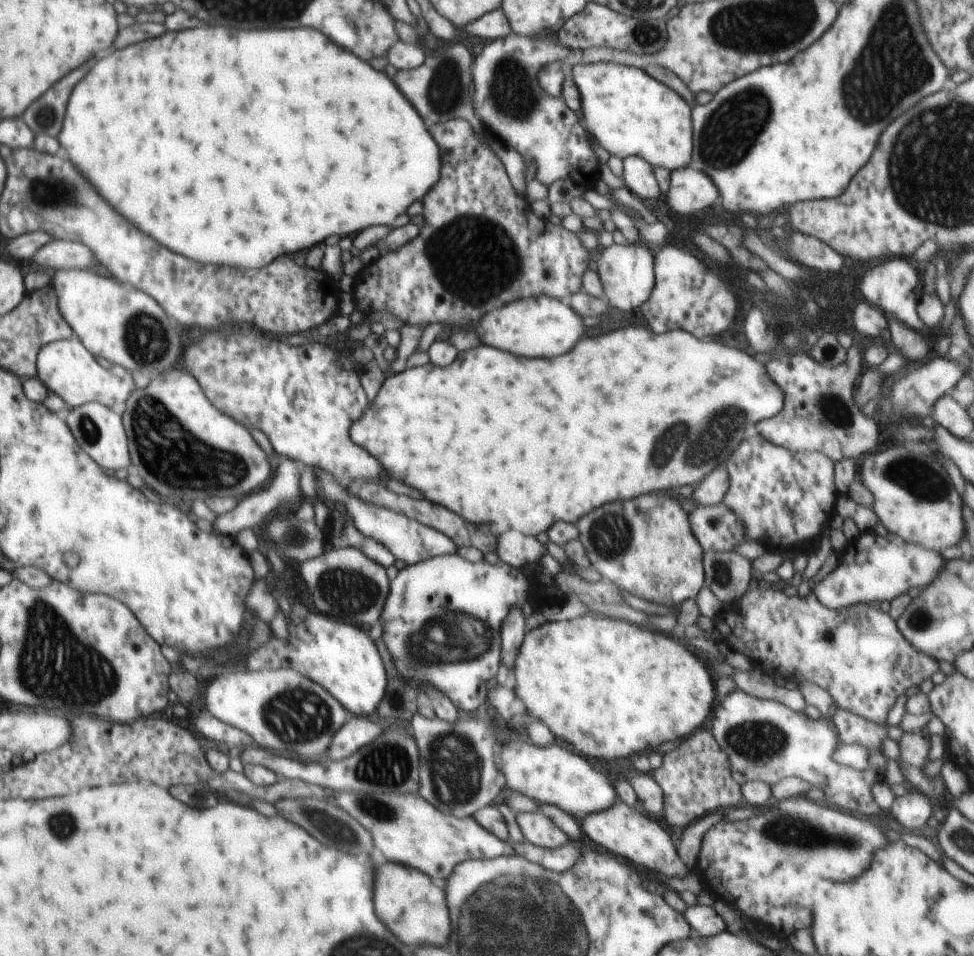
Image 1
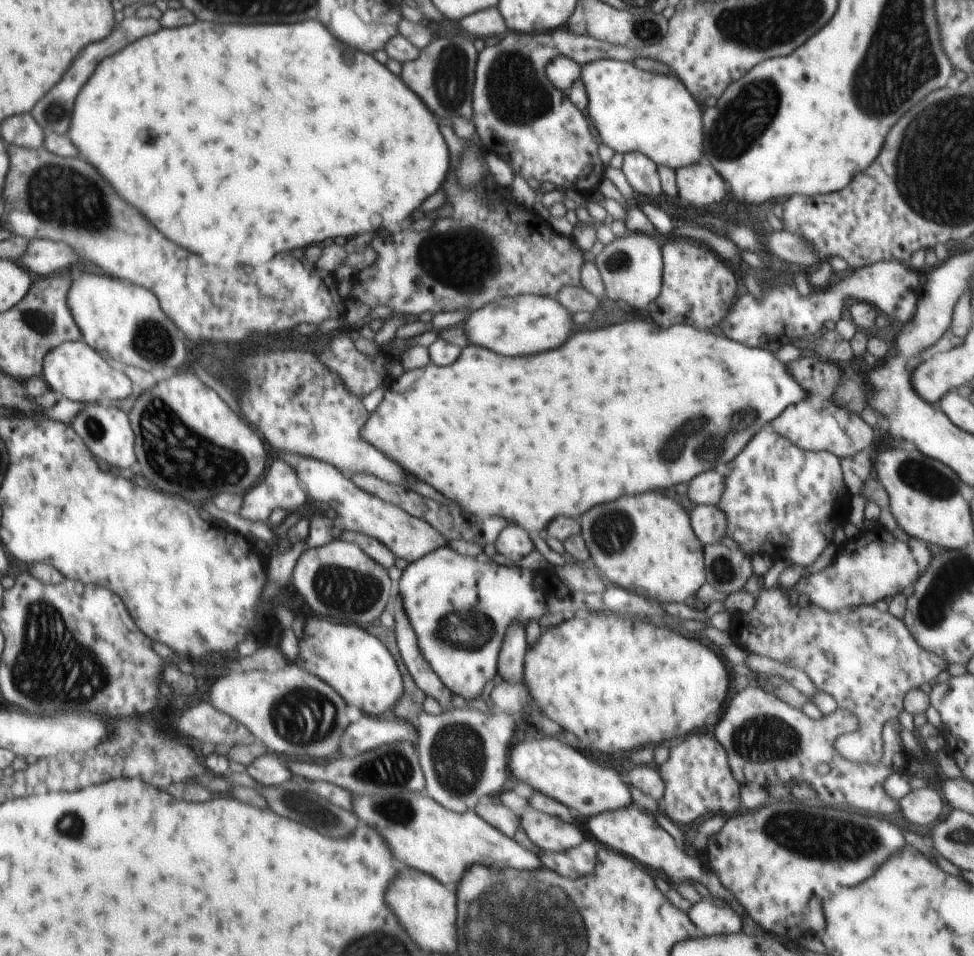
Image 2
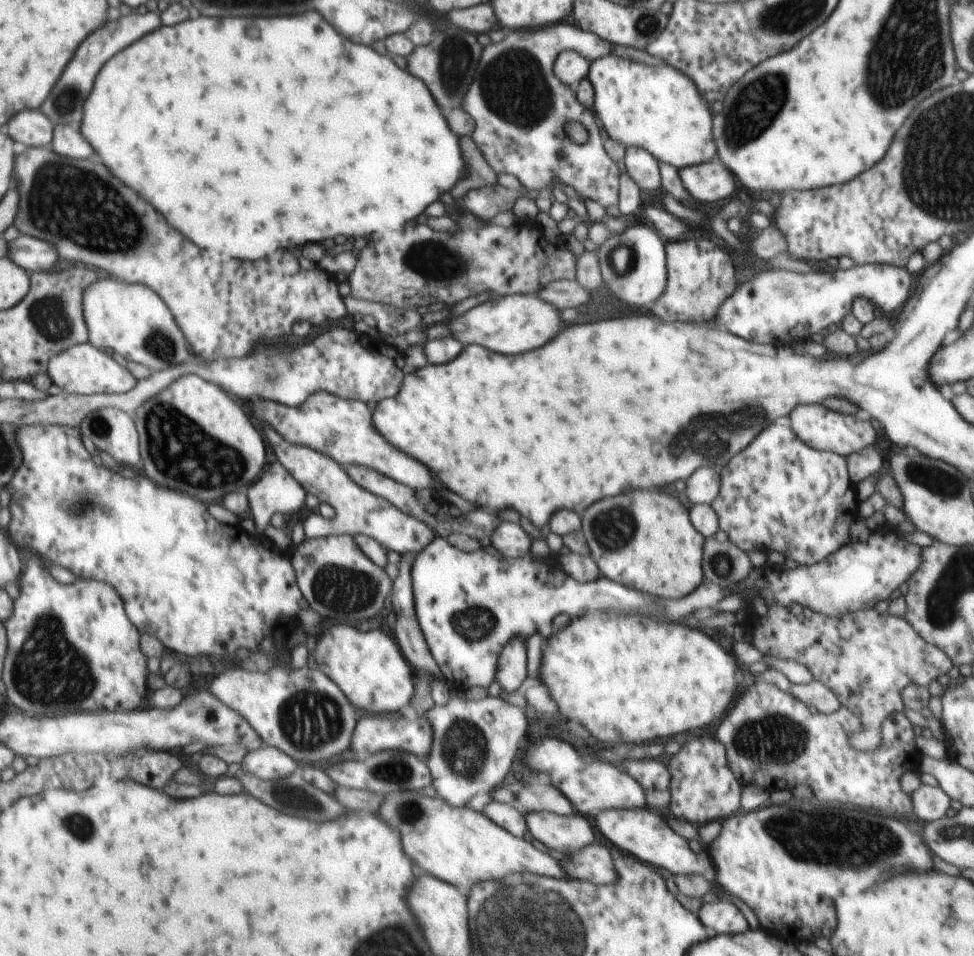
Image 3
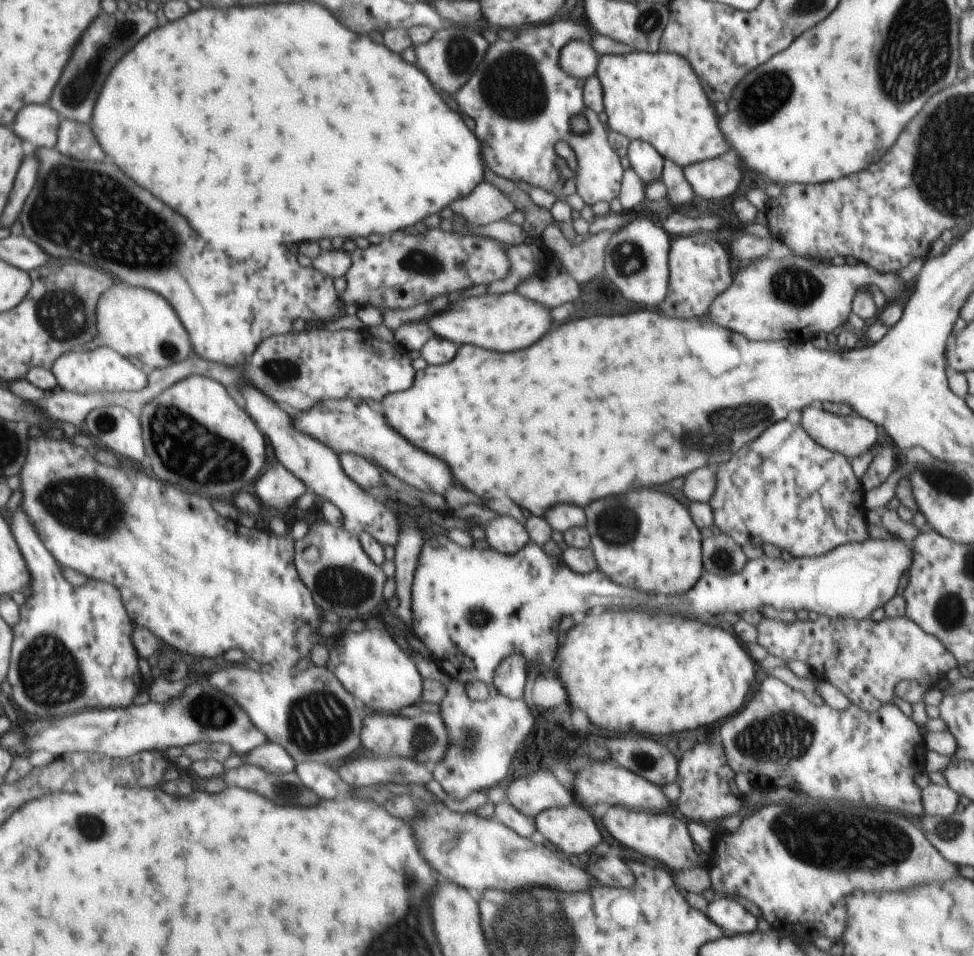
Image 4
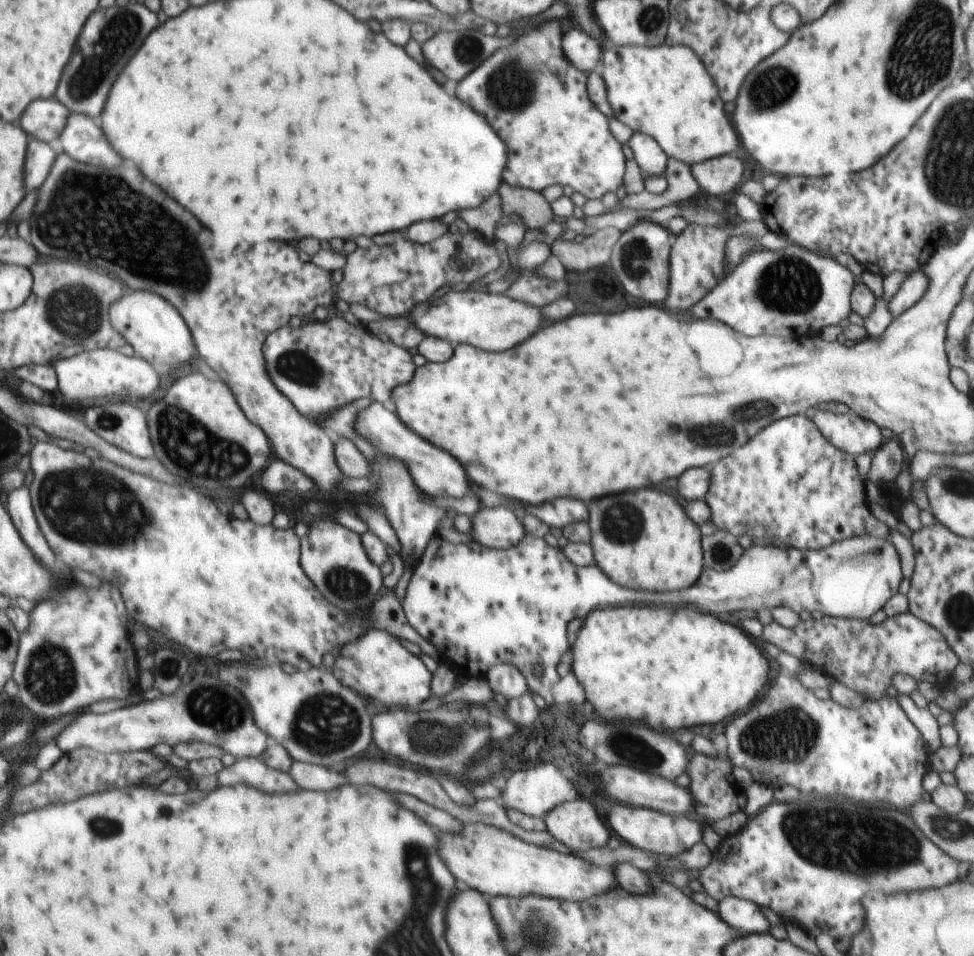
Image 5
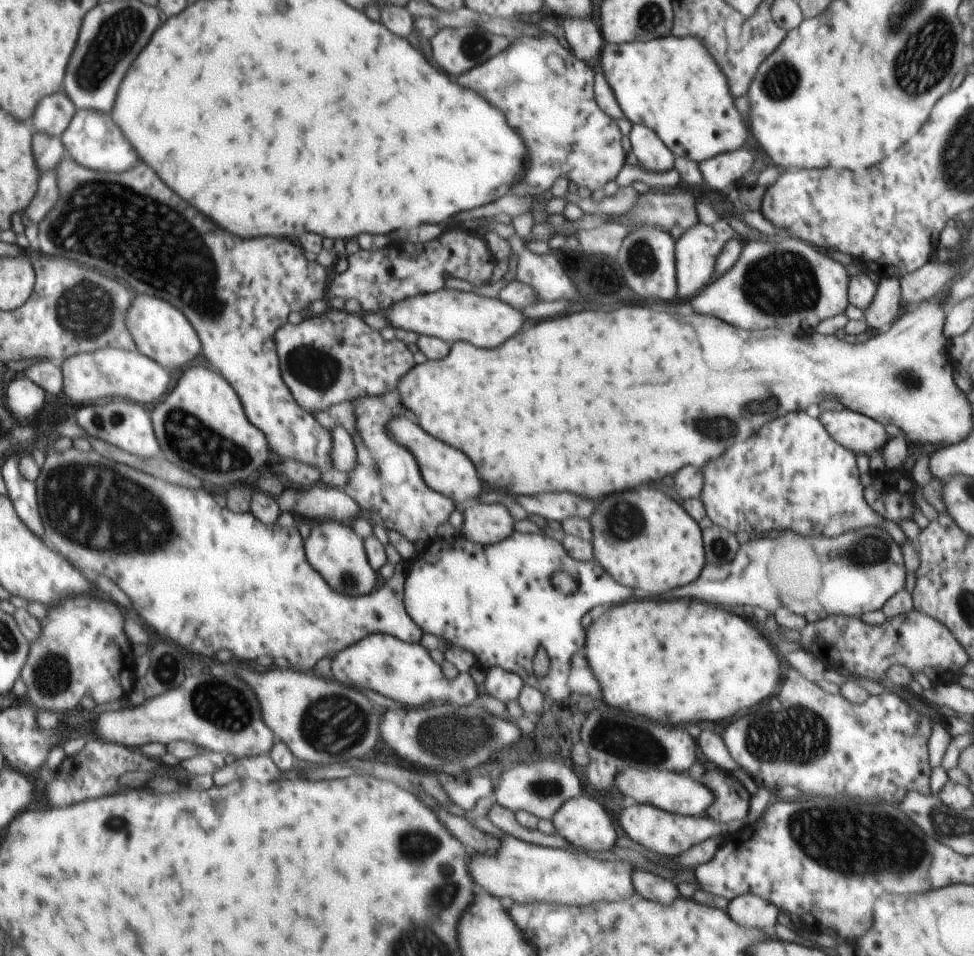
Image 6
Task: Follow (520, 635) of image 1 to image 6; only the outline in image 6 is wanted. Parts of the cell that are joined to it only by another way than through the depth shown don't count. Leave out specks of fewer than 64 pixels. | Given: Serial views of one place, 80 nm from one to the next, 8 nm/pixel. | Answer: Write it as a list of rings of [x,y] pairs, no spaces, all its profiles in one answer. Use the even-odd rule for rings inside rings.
[[[493,666],[487,669],[485,687],[487,694],[498,698],[504,704],[509,700],[516,700],[524,688],[524,682],[518,674],[506,672],[502,667]]]

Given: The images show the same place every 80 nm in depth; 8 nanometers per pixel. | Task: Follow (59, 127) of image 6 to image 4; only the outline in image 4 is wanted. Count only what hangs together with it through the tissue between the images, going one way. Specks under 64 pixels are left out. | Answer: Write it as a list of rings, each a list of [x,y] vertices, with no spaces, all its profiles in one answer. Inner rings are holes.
[[[44,104],[28,106],[28,110],[24,110],[20,118],[16,118],[14,126],[16,126],[16,134],[20,134],[20,138],[24,138],[34,149],[54,148],[60,122],[58,112],[48,104]]]

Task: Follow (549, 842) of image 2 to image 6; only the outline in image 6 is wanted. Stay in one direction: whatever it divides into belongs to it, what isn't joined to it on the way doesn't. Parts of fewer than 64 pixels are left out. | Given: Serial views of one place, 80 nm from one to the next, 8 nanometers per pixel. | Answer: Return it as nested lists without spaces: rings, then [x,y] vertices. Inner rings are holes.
[[[580,795],[568,799],[554,813],[550,822],[555,826],[556,833],[565,838],[570,844],[595,854],[611,852],[611,848],[615,847],[618,838],[616,826],[614,826],[610,816],[604,812],[604,808],[594,798],[588,798],[588,796]]]

